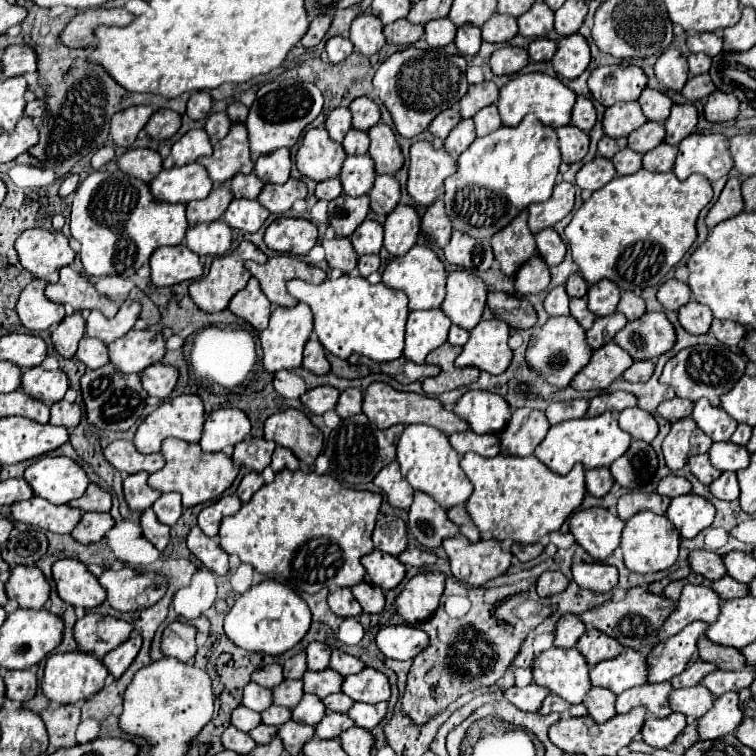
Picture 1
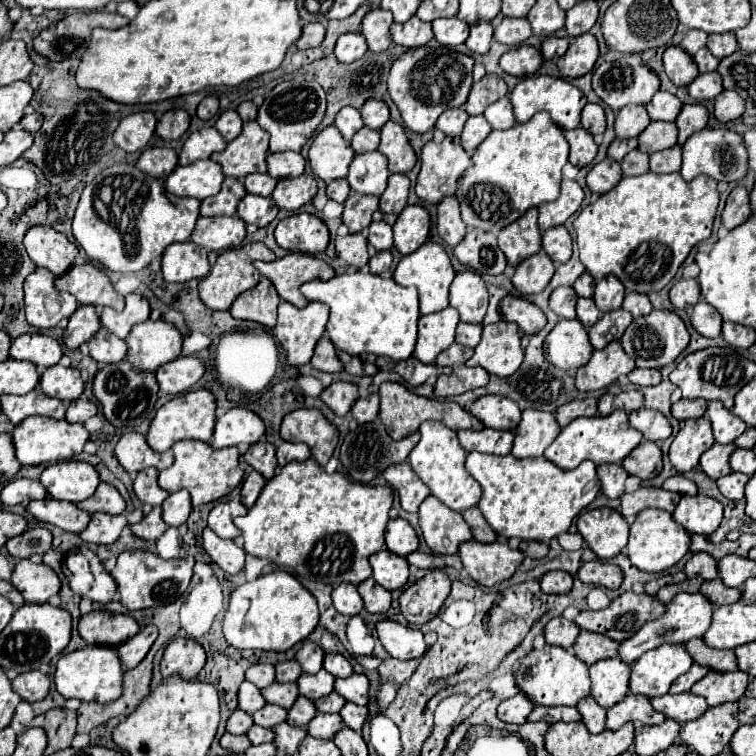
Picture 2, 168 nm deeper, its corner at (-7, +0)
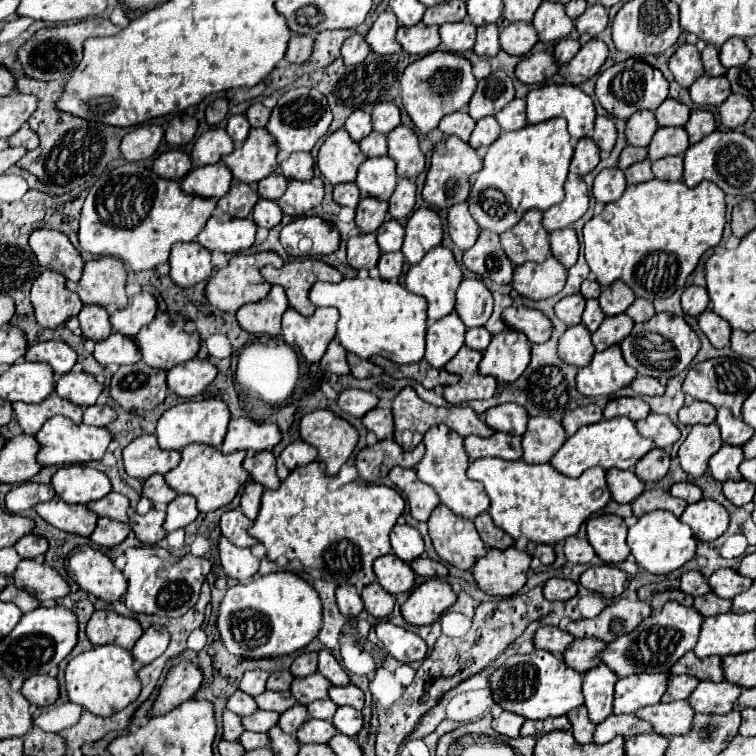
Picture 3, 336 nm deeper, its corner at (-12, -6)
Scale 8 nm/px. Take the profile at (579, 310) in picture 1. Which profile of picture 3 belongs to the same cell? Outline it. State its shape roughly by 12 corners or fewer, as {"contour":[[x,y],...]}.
{"contour":[[588,299],[582,325],[596,331],[604,321],[604,311],[596,299]]}

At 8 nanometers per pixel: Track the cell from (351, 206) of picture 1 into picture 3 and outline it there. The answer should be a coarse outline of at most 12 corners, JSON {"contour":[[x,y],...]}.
{"contour":[[366,197],[356,207],[354,223],[374,233],[388,213],[386,201]]}

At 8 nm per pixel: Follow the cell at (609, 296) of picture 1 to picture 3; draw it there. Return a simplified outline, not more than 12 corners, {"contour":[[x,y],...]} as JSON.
{"contour":[[622,281],[602,289],[598,301],[606,315],[620,315],[636,297]]}

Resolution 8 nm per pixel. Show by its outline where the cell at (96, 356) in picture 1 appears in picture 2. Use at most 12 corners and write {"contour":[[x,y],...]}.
{"contour":[[101,327],[89,341],[97,363],[117,363],[127,357],[123,339]]}

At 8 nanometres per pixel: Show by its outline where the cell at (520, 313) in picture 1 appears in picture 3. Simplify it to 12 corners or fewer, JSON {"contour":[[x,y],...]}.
{"contour":[[510,305],[502,319],[530,343],[550,339],[552,323],[542,311]]}

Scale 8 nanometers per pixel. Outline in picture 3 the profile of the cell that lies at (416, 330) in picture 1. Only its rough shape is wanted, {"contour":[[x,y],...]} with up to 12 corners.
{"contour":[[456,311],[426,329],[426,357],[442,369],[464,345]]}

